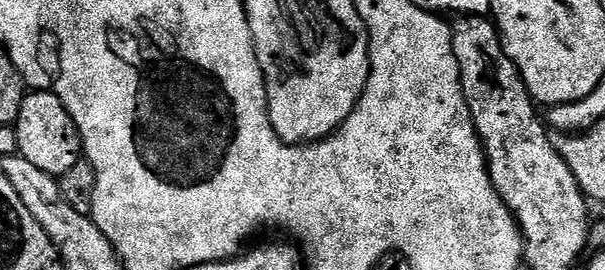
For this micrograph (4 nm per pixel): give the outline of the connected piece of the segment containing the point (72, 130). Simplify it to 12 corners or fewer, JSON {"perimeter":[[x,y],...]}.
{"perimeter":[[27,91],[20,154],[61,178],[83,159],[82,135],[54,92]]}

